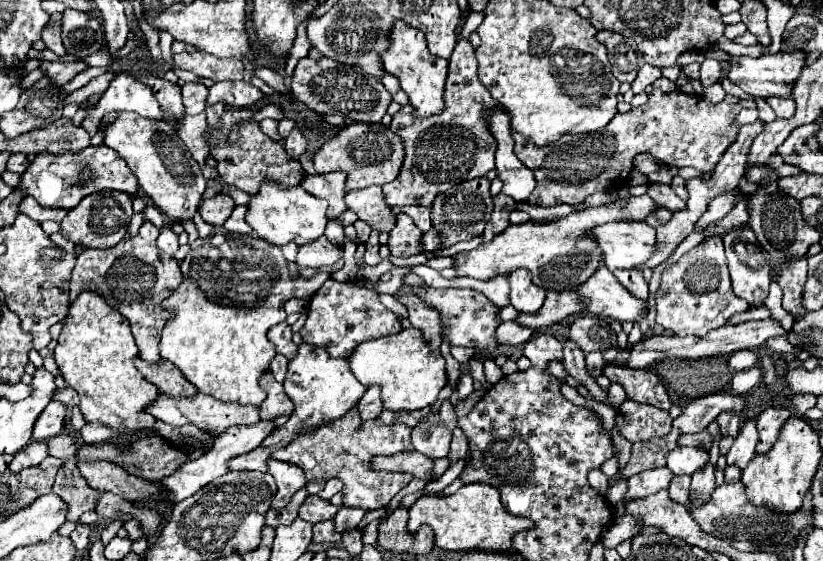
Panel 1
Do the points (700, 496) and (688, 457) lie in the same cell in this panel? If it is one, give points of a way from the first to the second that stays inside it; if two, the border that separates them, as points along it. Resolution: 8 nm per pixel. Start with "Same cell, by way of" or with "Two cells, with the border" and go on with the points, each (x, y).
Two cells, with the border (692, 475), (698, 472), (700, 469), (702, 469), (702, 467), (706, 465), (706, 463), (709, 461)

